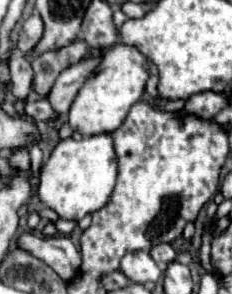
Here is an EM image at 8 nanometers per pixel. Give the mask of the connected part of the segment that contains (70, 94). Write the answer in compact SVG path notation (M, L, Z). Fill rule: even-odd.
M87 56L83 60L79 60L77 64L65 68L59 78L55 80L53 84L53 90L51 94L47 96L47 100L51 102L53 110L59 114L59 116L65 116L69 112L69 106L71 102L75 100L79 88L85 84L85 80L89 76L93 76L95 68L99 66L99 60L101 56Z

